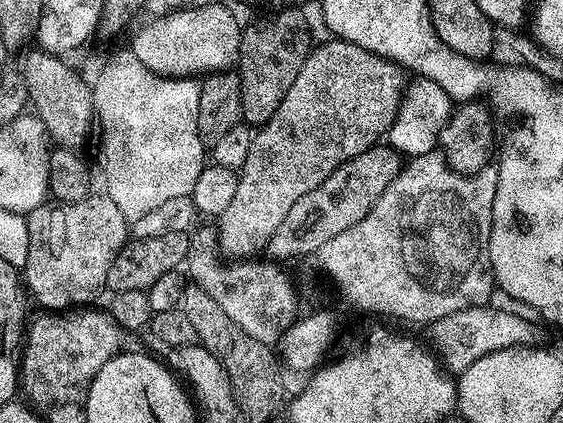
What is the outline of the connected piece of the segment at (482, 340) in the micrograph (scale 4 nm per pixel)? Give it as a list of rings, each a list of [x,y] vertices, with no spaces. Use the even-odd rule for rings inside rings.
[[[476,305],[463,311],[455,311],[455,315],[443,315],[443,319],[432,322],[431,330],[433,329],[433,345],[441,352],[440,364],[450,374],[460,375],[467,367],[471,367],[471,363],[483,359],[483,355],[491,355],[504,349],[536,346],[537,327],[534,322],[519,319],[519,315]]]

